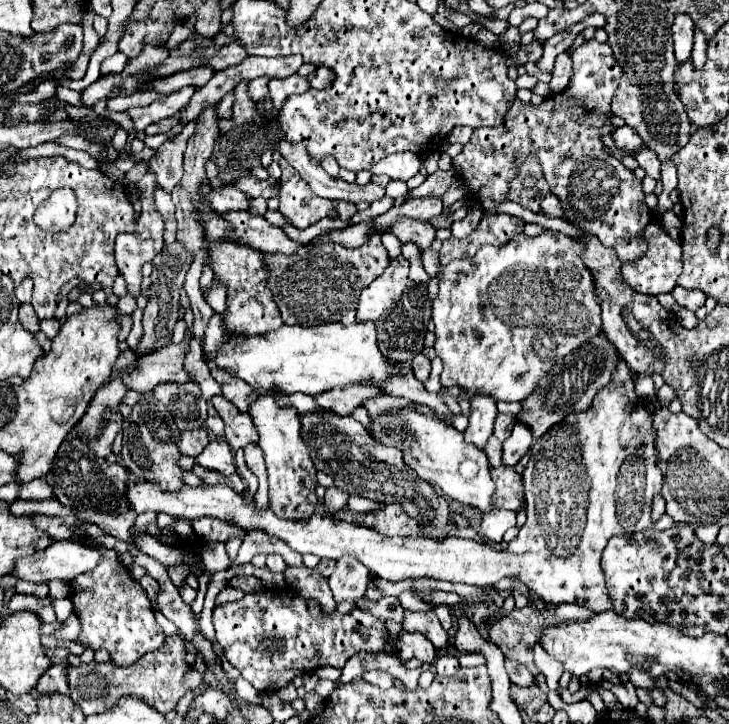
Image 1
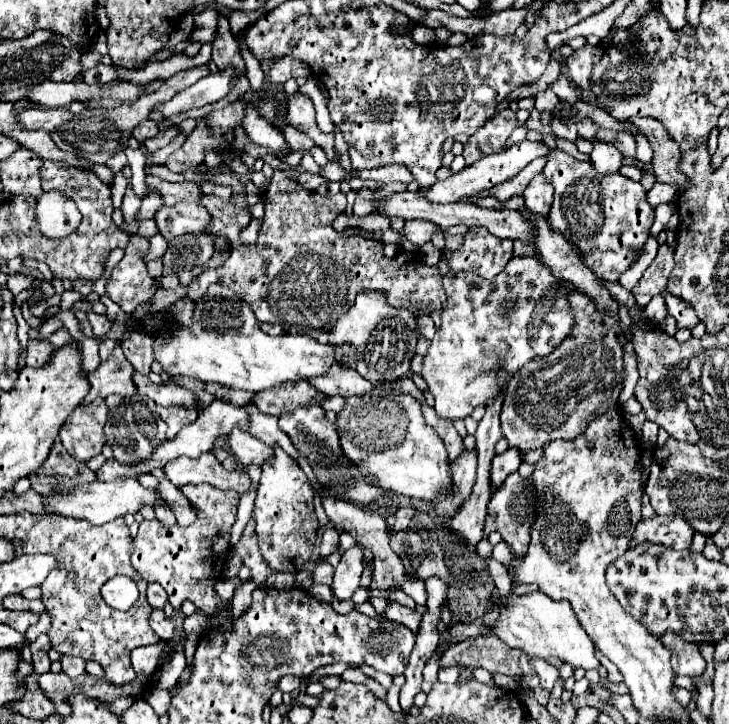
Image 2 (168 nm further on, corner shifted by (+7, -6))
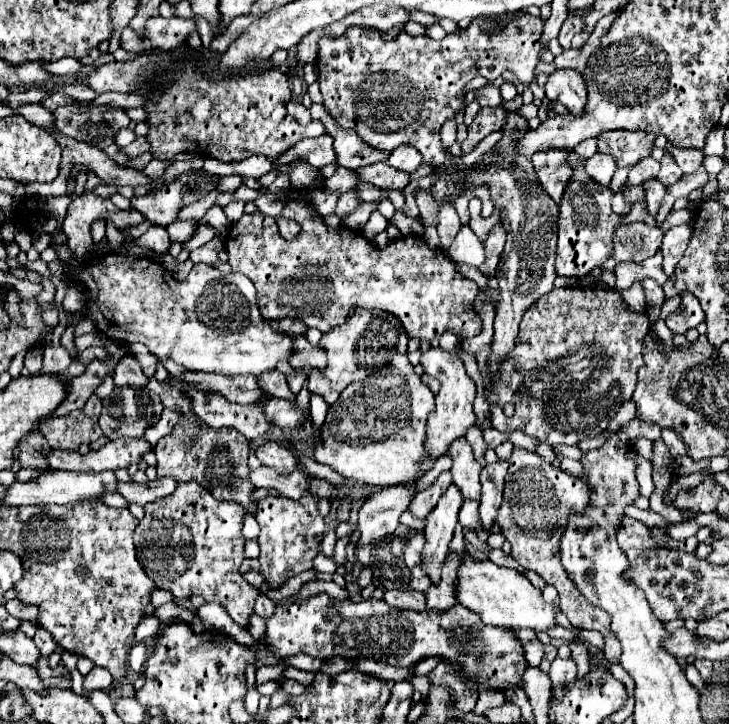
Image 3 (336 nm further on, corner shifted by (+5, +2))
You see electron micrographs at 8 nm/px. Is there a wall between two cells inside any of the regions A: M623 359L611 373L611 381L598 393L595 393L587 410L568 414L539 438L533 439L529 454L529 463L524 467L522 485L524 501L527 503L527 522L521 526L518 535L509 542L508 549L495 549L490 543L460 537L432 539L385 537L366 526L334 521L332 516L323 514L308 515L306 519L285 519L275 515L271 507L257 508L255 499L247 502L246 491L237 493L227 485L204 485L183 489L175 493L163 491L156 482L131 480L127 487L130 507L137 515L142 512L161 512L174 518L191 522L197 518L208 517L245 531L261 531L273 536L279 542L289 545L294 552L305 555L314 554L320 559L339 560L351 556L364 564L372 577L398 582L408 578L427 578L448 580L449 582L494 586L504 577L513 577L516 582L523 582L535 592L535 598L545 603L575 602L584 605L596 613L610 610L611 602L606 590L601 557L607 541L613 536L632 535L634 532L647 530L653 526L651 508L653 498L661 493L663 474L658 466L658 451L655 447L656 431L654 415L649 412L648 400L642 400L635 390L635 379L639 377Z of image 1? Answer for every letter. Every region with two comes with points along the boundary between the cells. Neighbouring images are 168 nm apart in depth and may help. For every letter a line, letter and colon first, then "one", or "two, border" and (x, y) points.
A: one

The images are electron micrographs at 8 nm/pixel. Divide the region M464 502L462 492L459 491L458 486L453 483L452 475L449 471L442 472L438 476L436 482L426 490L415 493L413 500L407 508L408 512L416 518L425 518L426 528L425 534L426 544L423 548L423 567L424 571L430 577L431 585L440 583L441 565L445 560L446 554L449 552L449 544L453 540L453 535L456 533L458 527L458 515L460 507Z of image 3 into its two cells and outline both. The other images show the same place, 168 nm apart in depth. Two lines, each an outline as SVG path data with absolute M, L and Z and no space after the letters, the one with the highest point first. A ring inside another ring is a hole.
M442 472L432 486L413 495L413 500L407 508L408 512L418 519L426 519L434 510L442 493L449 488L451 483L453 483L453 479L450 472Z
M451 483L425 519L426 528L423 534L426 544L422 556L424 571L430 577L431 585L440 583L442 561L450 550L449 544L456 533L459 510L463 502L462 492L456 484Z

